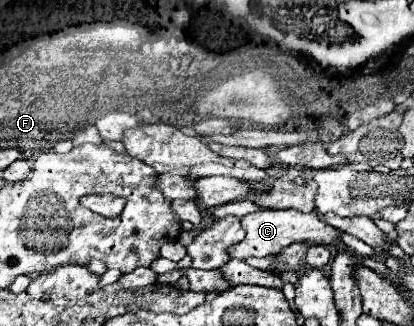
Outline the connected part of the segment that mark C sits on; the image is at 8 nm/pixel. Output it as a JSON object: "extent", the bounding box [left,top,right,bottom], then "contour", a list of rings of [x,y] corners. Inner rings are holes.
{"extent":[230,209,342,259],"contour":[[[284,209],[284,211],[256,211],[252,215],[240,217],[242,229],[246,231],[246,237],[236,243],[230,251],[232,259],[246,259],[246,257],[266,257],[266,255],[276,255],[280,249],[284,249],[290,243],[296,241],[308,241],[308,243],[318,243],[318,245],[330,245],[342,237],[342,231],[336,227],[328,225],[322,221],[318,211],[310,213],[300,213],[294,209]],[[330,241],[330,243],[326,243]]]}

